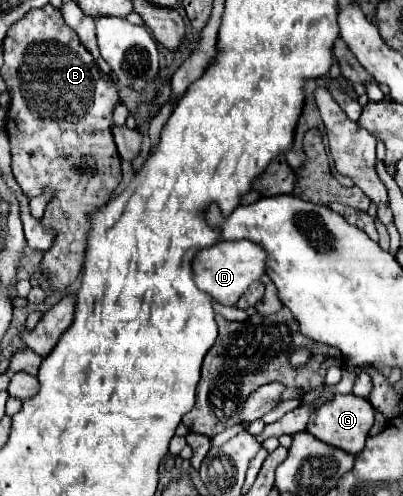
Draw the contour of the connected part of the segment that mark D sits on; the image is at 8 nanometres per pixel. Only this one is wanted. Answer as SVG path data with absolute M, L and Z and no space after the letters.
M221 240L213 246L201 248L191 260L191 268L193 268L193 280L203 292L211 294L217 302L225 306L235 306L241 294L249 288L249 284L265 274L265 252L263 248L257 248L257 244L251 244L247 240L239 242Z

